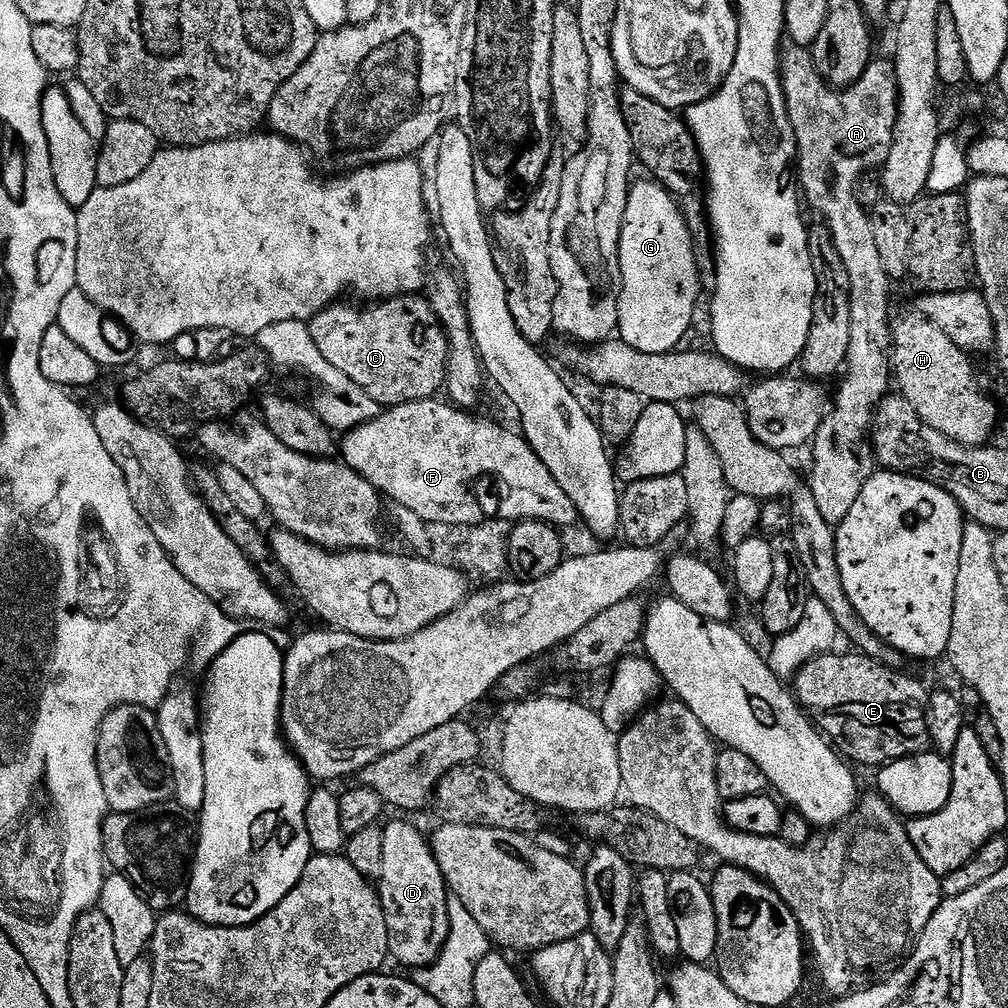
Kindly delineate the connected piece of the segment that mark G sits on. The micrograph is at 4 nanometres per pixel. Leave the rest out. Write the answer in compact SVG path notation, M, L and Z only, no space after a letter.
M644 178L641 184L633 183L628 189L626 212L620 227L620 275L618 277L620 323L618 325L618 336L619 339L625 340L630 346L634 346L634 350L642 350L642 354L662 354L679 349L681 347L680 339L687 334L688 327L692 324L692 315L696 312L696 299L700 296L700 272L696 269L696 252L692 249L692 236L688 233L688 224L684 221L679 206L675 203L679 204L671 192L667 192L661 184L657 184L648 178Z

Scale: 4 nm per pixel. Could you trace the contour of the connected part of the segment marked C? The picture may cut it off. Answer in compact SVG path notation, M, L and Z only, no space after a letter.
M418 294L394 296L364 312L331 304L309 321L316 347L336 370L348 376L382 408L433 399L443 389L448 339L436 323L427 299Z

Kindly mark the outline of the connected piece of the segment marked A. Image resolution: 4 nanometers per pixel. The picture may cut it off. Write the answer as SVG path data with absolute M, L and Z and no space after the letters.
M788 46L780 53L780 81L786 98L786 110L790 114L790 126L796 135L795 171L798 184L802 189L803 199L820 212L819 219L827 223L834 246L838 250L848 275L848 302L850 306L850 348L846 367L843 369L844 381L840 389L834 392L834 403L824 414L824 421L818 426L816 436L810 442L812 448L812 480L810 487L814 502L822 518L833 526L839 526L850 514L862 486L874 474L874 457L871 447L865 441L869 439L874 409L890 392L890 319L888 303L892 300L893 281L886 274L885 267L878 256L877 243L870 230L869 213L859 204L856 197L857 180L872 167L883 165L896 129L896 115L900 109L900 91L896 85L896 70L880 58L873 59L867 70L858 78L858 82L849 88L835 89L824 81L812 61L811 51L807 48Z

